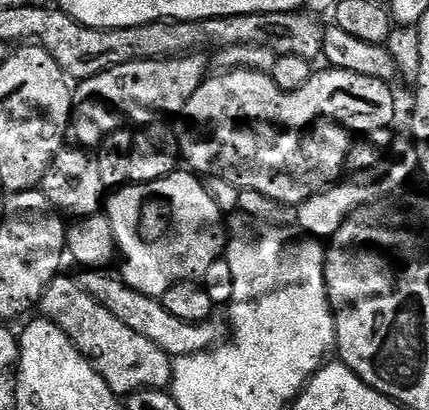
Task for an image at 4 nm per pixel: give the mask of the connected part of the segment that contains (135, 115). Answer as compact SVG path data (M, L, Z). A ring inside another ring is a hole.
M197 51L195 53L187 54L183 57L163 57L162 59L154 59L153 61L135 61L134 63L122 63L122 67L114 67L113 69L107 69L102 71L98 75L94 75L90 79L79 82L75 86L74 92L72 94L72 119L70 122L70 133L74 138L76 136L75 144L80 147L95 147L101 145L106 139L106 135L110 135L114 131L123 129L128 126L132 127L143 127L145 125L154 125L157 123L167 122L169 119L179 118L180 112L186 107L186 103L190 103L190 95L194 95L194 91L198 91L198 87L205 79L209 76L210 70L208 70L208 65L210 69L210 61L208 61L203 52Z

